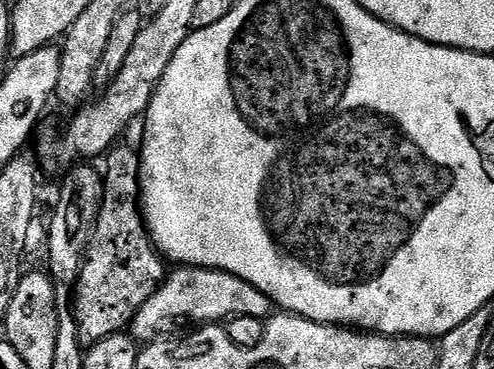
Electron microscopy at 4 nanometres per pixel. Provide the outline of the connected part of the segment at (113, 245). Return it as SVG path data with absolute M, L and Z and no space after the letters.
M118 144L105 155L106 170L102 174L102 207L94 234L90 237L90 247L86 250L86 259L82 261L82 270L78 273L78 283L74 286L72 305L74 319L78 329L78 339L83 347L94 346L113 334L123 333L133 322L136 312L166 281L167 263L154 244L150 231L146 229L146 219L142 213L140 201L140 179L142 160L137 149Z

